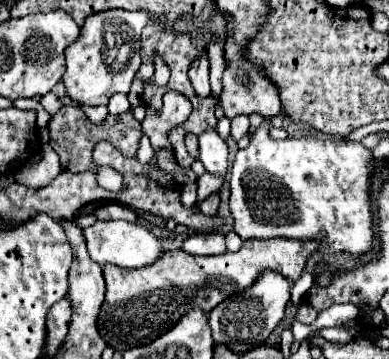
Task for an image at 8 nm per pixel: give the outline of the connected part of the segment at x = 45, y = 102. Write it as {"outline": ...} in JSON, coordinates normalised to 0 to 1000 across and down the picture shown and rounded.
{"outline":[[[118,259],[118,265],[103,276],[103,292],[108,292],[129,320],[139,320],[139,315],[149,315],[149,309],[154,309],[159,281],[154,281],[139,259]]]}

